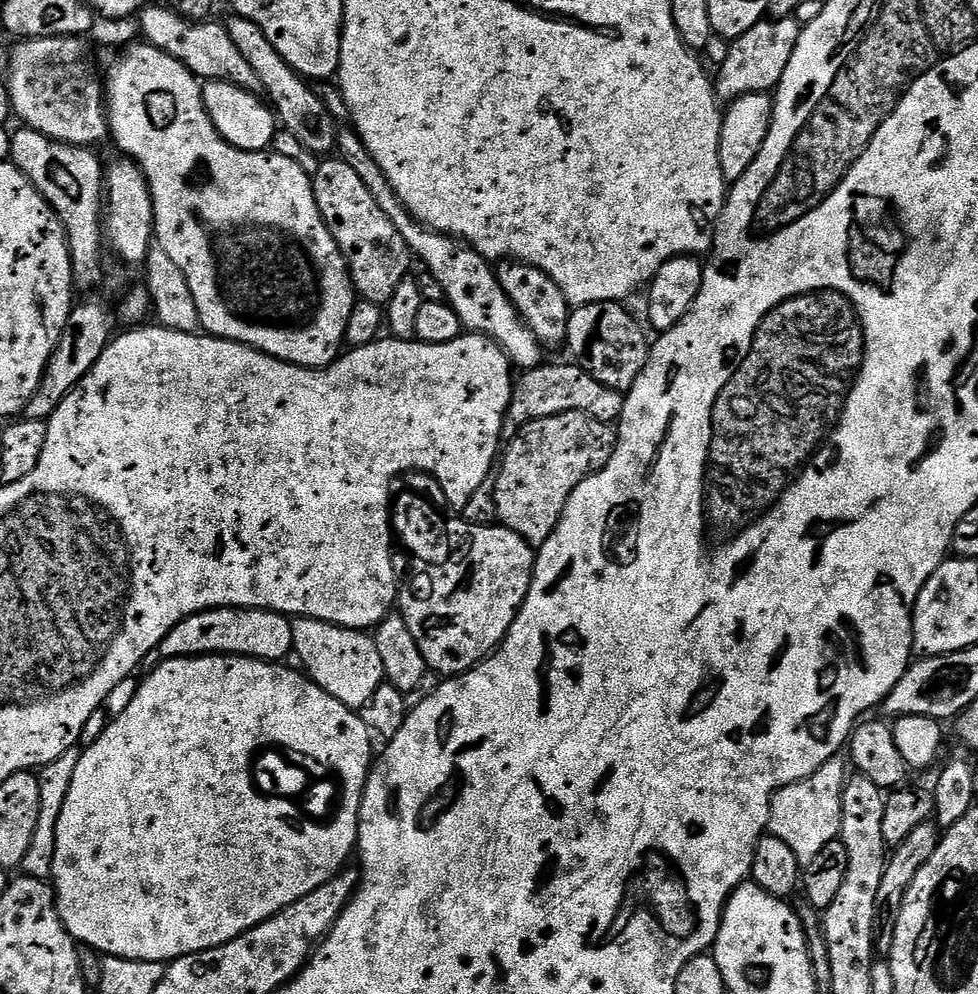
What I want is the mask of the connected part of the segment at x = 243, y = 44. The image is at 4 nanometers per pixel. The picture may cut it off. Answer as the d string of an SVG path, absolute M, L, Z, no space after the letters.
M233 15L231 19L232 21L227 21L226 24L230 38L234 38L234 46L242 50L242 58L250 62L250 70L254 70L254 74L260 80L260 88L267 103L274 109L279 127L298 138L304 149L315 154L317 158L335 153L338 122L332 117L330 110L326 110L322 98L318 98L315 87L305 77L299 76L284 61L282 54L274 50L274 46L270 46L270 38L266 38L266 34L255 22L238 15Z

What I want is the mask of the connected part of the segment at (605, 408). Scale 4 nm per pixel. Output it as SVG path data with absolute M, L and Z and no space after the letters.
M575 362L567 363L545 363L539 368L530 368L519 373L512 390L512 407L504 421L505 433L515 434L531 420L572 411L581 412L609 426L619 421L624 409L625 395L598 382Z

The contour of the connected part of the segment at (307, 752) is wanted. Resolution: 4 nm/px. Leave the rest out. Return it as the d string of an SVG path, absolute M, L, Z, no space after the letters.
M213 654L210 656L179 656L177 660L159 661L160 665L141 682L136 688L136 693L128 700L128 705L105 726L100 732L100 737L87 749L80 753L78 767L74 769L74 778L70 781L70 790L66 794L65 804L62 806L61 816L58 818L56 830L56 845L53 852L53 864L51 879L54 883L54 895L56 908L60 912L60 920L64 923L72 939L80 944L88 944L104 956L121 956L131 960L145 960L146 962L158 962L164 964L189 956L195 952L205 952L211 948L222 946L234 938L238 938L244 932L250 931L254 926L266 922L272 916L276 916L286 906L298 902L306 894L310 894L318 886L322 886L331 880L345 867L348 855L353 855L356 848L356 831L360 825L360 800L364 796L364 787L368 781L368 770L374 763L374 751L372 752L373 733L368 731L359 715L353 709L342 706L338 698L326 694L326 690L318 687L313 680L308 679L303 671L295 672L292 668L283 668L280 662L266 660L254 660L251 656L225 656Z

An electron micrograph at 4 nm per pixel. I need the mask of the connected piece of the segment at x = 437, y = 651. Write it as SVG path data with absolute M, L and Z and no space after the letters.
M452 518L448 522L446 544L448 561L420 570L424 572L418 573L408 588L398 592L399 615L403 616L406 626L410 626L410 634L414 634L414 642L418 650L422 650L422 658L433 673L441 672L439 675L444 678L470 671L499 648L524 604L536 569L534 549L514 534L514 530L503 526L467 524L462 518Z

